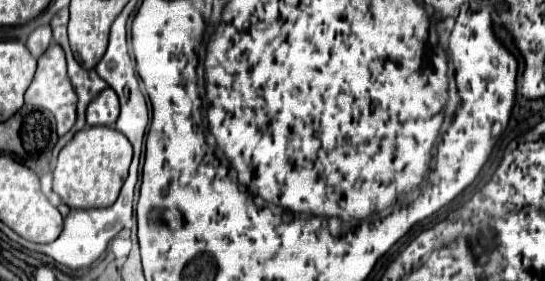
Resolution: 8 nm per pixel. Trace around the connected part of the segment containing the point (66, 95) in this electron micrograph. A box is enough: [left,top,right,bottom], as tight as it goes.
[24,43,76,137]

